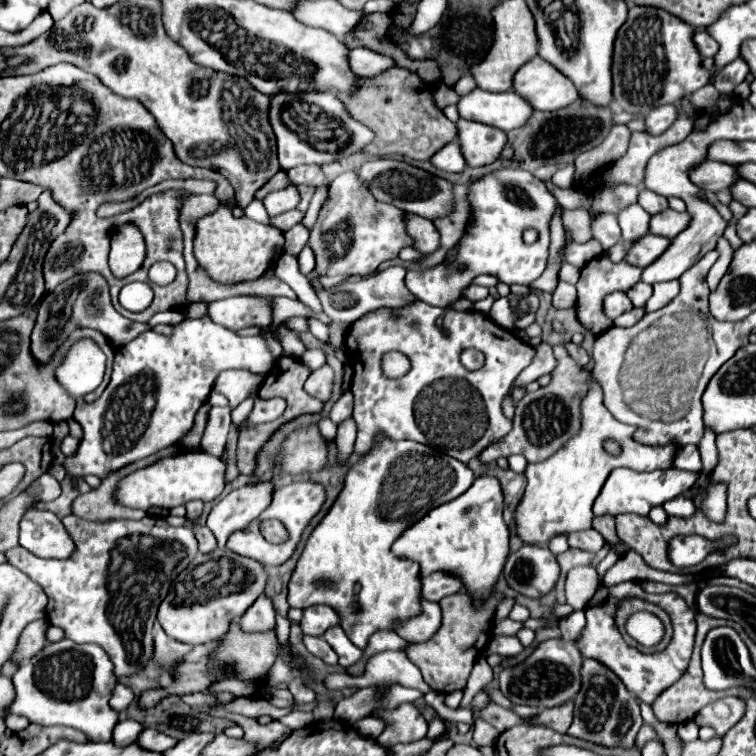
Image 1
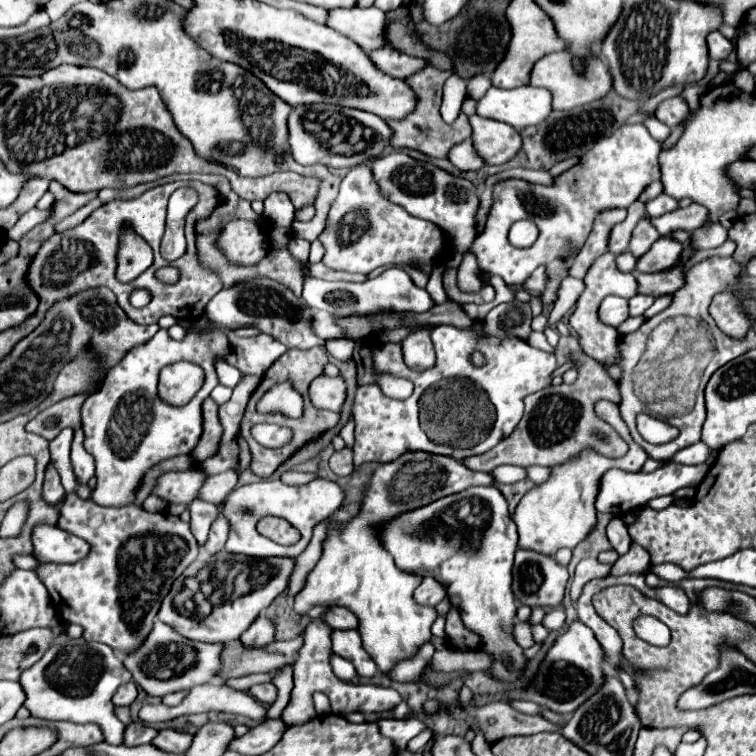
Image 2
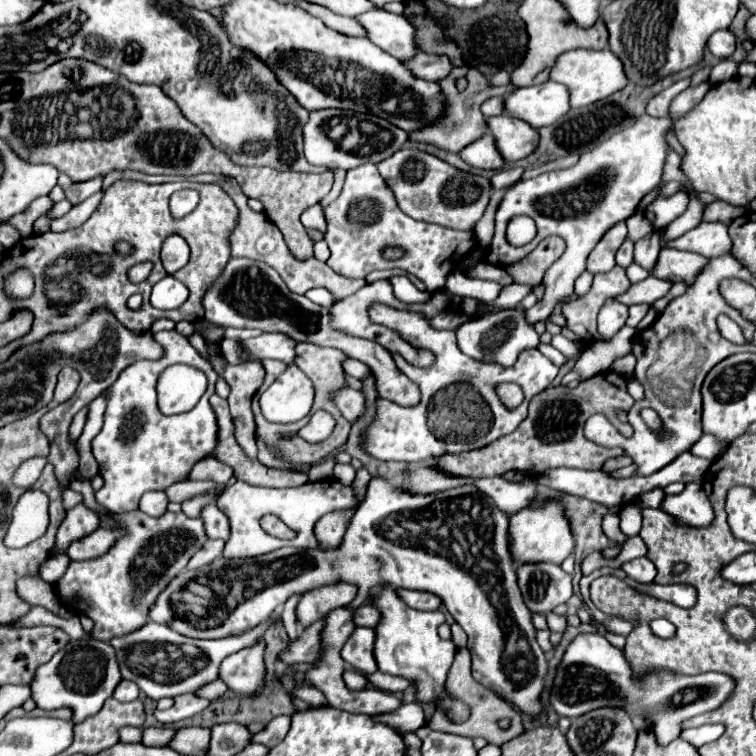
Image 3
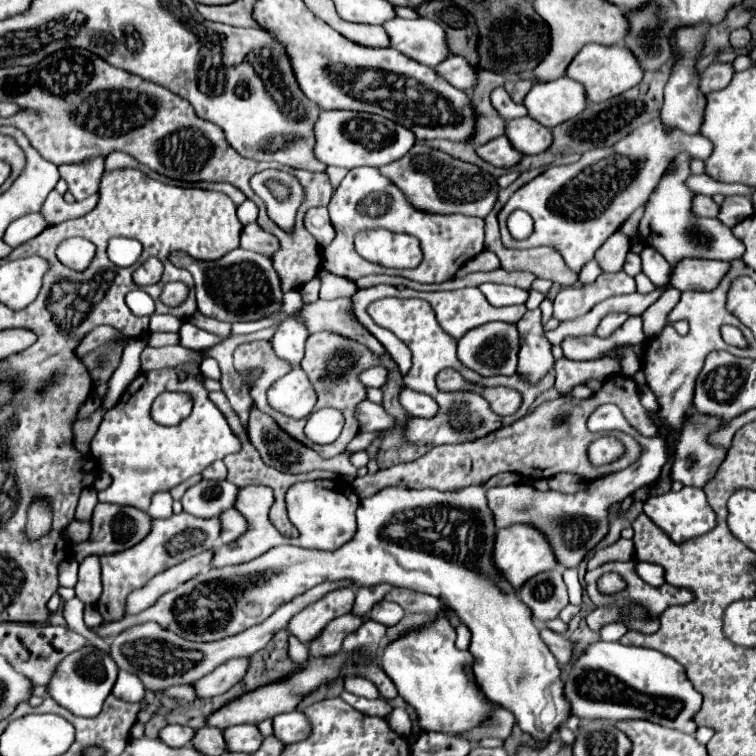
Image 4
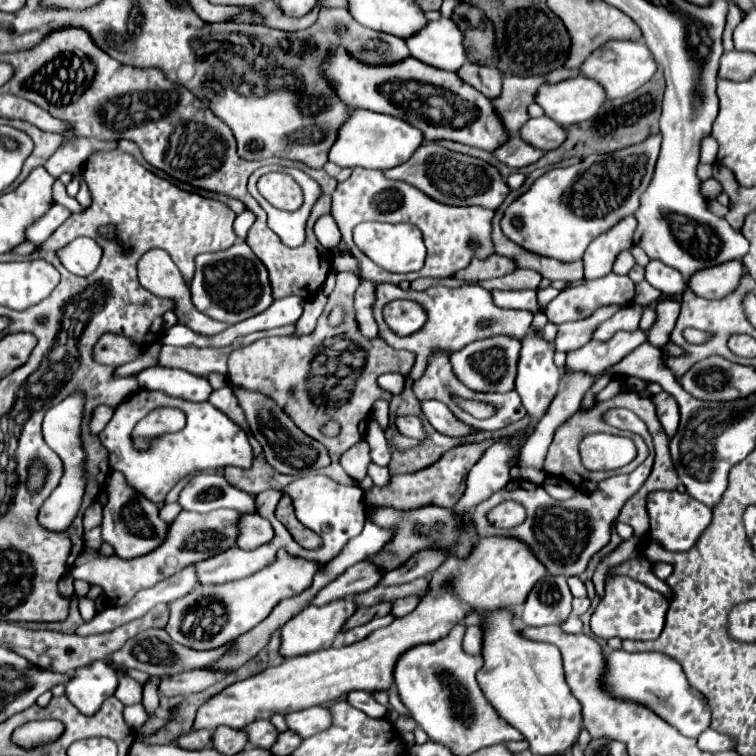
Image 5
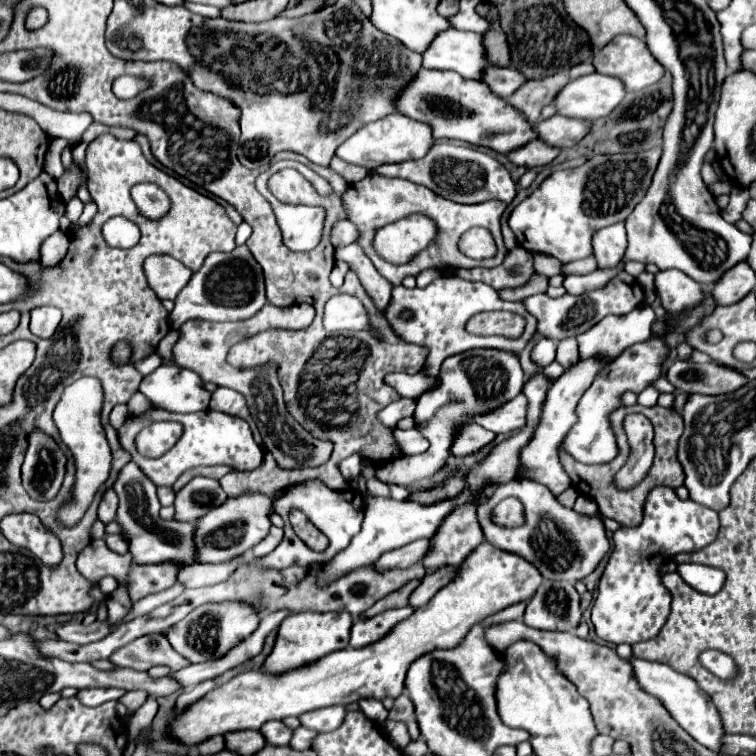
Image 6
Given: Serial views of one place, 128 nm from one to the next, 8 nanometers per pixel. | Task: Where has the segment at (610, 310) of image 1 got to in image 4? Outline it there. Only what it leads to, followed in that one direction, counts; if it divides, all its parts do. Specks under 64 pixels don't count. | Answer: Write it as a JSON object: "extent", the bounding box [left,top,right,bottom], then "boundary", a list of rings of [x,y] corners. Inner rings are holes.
{"extent":[596,314,628,338],"boundary":[[[608,314],[602,318],[602,322],[596,328],[596,336],[600,338],[608,338],[616,328],[620,328],[626,322],[628,314]]]}

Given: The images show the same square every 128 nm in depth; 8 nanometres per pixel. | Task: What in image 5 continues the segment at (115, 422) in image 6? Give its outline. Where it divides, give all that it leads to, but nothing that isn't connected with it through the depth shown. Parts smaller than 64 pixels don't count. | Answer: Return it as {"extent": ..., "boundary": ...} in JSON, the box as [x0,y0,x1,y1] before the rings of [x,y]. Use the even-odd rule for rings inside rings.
{"extent":[89,405,115,434],"boundary":[[[100,405],[95,410],[96,412],[92,415],[89,427],[92,434],[99,434],[110,421],[115,409],[106,405]]]}

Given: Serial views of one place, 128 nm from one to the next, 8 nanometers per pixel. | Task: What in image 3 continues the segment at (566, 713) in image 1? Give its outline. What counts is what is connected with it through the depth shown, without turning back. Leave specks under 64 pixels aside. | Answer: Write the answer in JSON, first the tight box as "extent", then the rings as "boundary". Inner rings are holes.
{"extent":[426,648,524,744],"boundary":[[[466,648],[458,650],[452,666],[450,666],[450,672],[448,672],[448,680],[446,680],[446,690],[448,690],[448,696],[456,696],[456,700],[461,700],[470,708],[470,716],[466,722],[460,722],[460,724],[454,724],[454,722],[448,722],[446,714],[442,712],[442,708],[439,705],[434,708],[434,714],[430,718],[430,722],[426,724],[428,728],[432,730],[440,730],[440,732],[450,732],[450,734],[460,734],[460,736],[468,736],[468,738],[476,738],[476,736],[482,736],[488,744],[504,744],[516,736],[520,736],[524,732],[524,726],[522,726],[522,716],[520,712],[516,712],[506,700],[498,698],[492,690],[484,688],[482,684],[478,684],[476,680],[472,680],[472,674],[470,674],[470,652]]]}

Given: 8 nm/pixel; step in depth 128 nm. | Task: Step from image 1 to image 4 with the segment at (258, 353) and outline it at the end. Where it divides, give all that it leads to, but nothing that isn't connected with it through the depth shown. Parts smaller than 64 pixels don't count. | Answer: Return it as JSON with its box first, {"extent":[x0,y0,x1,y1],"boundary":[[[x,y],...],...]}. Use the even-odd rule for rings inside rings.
{"extent":[90,318,308,512],"boundary":[[[288,318],[276,328],[274,336],[270,338],[270,344],[278,358],[282,358],[290,364],[300,364],[300,360],[304,356],[306,338],[308,338],[308,332],[306,332],[304,324],[296,318]],[[162,332],[162,334],[150,334],[148,344],[150,346],[168,346],[168,344],[178,344],[180,336],[174,332]],[[186,362],[186,364],[180,364],[176,368],[162,368],[158,372],[166,372],[168,378],[166,378],[164,384],[170,384],[170,386],[162,386],[162,390],[184,390],[184,392],[192,394],[192,400],[194,400],[192,414],[186,420],[182,420],[180,424],[176,424],[176,426],[156,424],[152,420],[152,414],[150,414],[150,406],[152,406],[152,402],[154,402],[154,398],[158,394],[156,392],[156,388],[158,388],[156,386],[156,370],[144,372],[144,376],[142,376],[142,372],[138,372],[136,378],[128,384],[128,388],[126,388],[124,396],[120,398],[120,402],[112,410],[108,410],[104,414],[104,420],[100,422],[100,428],[94,434],[92,444],[90,444],[92,456],[102,464],[102,470],[112,476],[110,488],[104,490],[104,492],[98,492],[100,502],[112,502],[112,504],[120,504],[120,506],[134,506],[134,508],[140,508],[142,512],[146,512],[148,506],[150,506],[150,496],[154,492],[172,490],[174,486],[188,480],[190,476],[200,474],[214,460],[222,460],[226,454],[238,452],[241,448],[240,441],[232,434],[226,418],[222,416],[222,412],[208,398],[208,390],[204,388],[204,374],[200,372],[200,364]],[[180,372],[186,372],[186,380],[178,378]]]}

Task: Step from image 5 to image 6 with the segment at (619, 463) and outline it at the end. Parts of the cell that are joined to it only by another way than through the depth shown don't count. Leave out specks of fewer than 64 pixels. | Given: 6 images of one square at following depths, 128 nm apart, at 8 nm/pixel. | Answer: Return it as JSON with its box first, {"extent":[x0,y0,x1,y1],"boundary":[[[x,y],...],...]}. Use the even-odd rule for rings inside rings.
{"extent":[564,336,668,464],"boundary":[[[652,336],[646,342],[640,344],[632,344],[628,346],[610,366],[606,366],[596,380],[592,382],[592,386],[584,392],[584,396],[580,398],[578,406],[576,406],[576,416],[578,422],[570,428],[570,432],[564,438],[564,450],[568,454],[572,454],[578,462],[582,464],[608,464],[618,456],[618,444],[616,444],[616,436],[610,430],[610,422],[608,422],[608,414],[620,406],[620,394],[626,390],[632,392],[642,392],[650,382],[654,382],[656,378],[660,378],[662,374],[662,364],[668,356],[668,348],[664,346],[664,340],[658,336]]]}

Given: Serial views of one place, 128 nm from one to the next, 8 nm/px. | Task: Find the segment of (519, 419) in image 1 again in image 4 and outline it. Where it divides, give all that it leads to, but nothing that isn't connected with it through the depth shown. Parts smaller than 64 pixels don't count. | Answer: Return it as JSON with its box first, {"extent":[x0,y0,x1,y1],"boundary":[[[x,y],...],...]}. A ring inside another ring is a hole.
{"extent":[354,374,656,498],"boundary":[[[616,374],[604,380],[600,390],[596,390],[590,398],[576,400],[572,396],[558,396],[554,400],[548,400],[534,408],[526,418],[520,418],[518,422],[510,424],[508,428],[500,428],[498,432],[484,436],[474,442],[464,444],[444,444],[428,450],[424,456],[420,456],[414,462],[408,464],[396,464],[386,470],[378,470],[374,476],[366,474],[364,478],[354,480],[354,492],[360,498],[368,498],[376,494],[376,490],[384,488],[386,484],[402,484],[406,488],[436,488],[436,490],[450,490],[450,488],[464,488],[468,484],[484,484],[498,472],[516,472],[524,478],[538,480],[538,478],[552,478],[560,472],[578,474],[584,480],[592,482],[604,474],[618,472],[632,464],[638,458],[638,446],[626,444],[626,454],[618,460],[606,464],[606,466],[592,466],[588,460],[588,446],[596,440],[596,434],[590,434],[586,428],[588,416],[598,408],[600,404],[616,404],[624,418],[644,436],[656,436],[656,426],[646,416],[646,410],[640,404],[638,398],[638,386],[632,378]]]}

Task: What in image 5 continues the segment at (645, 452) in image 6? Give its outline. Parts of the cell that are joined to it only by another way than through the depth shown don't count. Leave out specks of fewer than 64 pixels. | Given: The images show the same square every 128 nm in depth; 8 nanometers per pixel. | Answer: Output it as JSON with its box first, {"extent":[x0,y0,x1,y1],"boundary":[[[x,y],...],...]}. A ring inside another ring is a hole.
{"extent":[474,408,655,576],"boundary":[[[615,408],[608,410],[604,416],[604,422],[618,428],[618,430],[630,430],[634,434],[640,434],[646,442],[646,446],[650,448],[650,456],[648,460],[644,460],[634,472],[630,474],[620,474],[614,478],[606,478],[598,484],[596,490],[592,492],[576,492],[570,500],[554,500],[550,494],[544,492],[542,486],[536,486],[528,480],[516,478],[510,480],[502,490],[498,490],[496,494],[492,494],[488,500],[480,502],[474,510],[474,520],[476,520],[476,532],[478,536],[496,536],[498,532],[508,532],[508,536],[520,538],[524,540],[532,552],[536,554],[536,558],[548,568],[550,574],[564,574],[564,576],[578,576],[586,570],[590,558],[602,550],[608,542],[610,542],[610,532],[612,532],[612,524],[616,522],[624,502],[634,496],[640,486],[646,482],[646,478],[652,472],[652,464],[654,464],[655,451],[652,444],[652,436],[648,434],[646,428],[642,428],[642,422],[638,420],[633,412],[624,408]],[[500,500],[514,500],[518,504],[524,506],[526,510],[526,520],[520,526],[508,528],[508,530],[500,530],[494,528],[486,514],[500,504]]]}

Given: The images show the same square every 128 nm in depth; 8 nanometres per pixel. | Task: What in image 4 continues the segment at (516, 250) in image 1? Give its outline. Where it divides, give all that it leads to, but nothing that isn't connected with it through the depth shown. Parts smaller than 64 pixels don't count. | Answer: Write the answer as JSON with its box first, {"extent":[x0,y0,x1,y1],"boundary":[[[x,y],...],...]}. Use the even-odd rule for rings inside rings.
{"extent":[498,118,712,382],"boundary":[[[654,118],[612,146],[584,152],[576,164],[548,168],[544,174],[516,190],[500,210],[498,222],[502,244],[518,250],[546,244],[556,246],[566,266],[578,274],[584,264],[594,258],[594,252],[606,242],[606,238],[614,234],[628,220],[628,216],[648,200],[668,164],[680,152],[688,152],[690,156],[704,160],[704,156],[710,156],[712,144],[700,134],[690,136],[678,128],[668,130],[660,118]],[[514,210],[526,210],[534,218],[536,234],[532,234],[528,240],[514,240],[508,234],[506,218]],[[540,308],[526,312],[518,322],[520,332],[520,360],[518,372],[530,380],[538,382],[554,364],[554,356],[550,352],[550,342],[544,336],[544,328],[540,322]]]}

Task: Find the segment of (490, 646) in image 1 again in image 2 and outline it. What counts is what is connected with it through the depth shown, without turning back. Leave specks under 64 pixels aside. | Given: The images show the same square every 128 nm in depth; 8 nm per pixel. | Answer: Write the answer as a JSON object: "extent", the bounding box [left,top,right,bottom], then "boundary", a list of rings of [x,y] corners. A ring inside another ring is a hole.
{"extent":[512,622,534,648],"boundary":[[[518,622],[518,624],[514,626],[512,636],[514,636],[514,640],[516,640],[516,644],[518,644],[520,648],[530,648],[530,646],[534,646],[532,632],[530,632],[530,626],[528,626],[526,622]]]}

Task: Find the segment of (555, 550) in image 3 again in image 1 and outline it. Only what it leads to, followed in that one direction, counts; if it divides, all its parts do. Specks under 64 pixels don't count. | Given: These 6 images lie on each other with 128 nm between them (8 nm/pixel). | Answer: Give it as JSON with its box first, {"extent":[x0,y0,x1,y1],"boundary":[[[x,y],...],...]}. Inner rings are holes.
{"extent":[516,380,676,546],"boundary":[[[590,380],[590,388],[580,402],[580,414],[582,420],[576,436],[572,436],[548,460],[528,464],[524,470],[528,486],[516,508],[516,530],[524,542],[546,546],[548,540],[556,534],[570,534],[592,528],[592,504],[614,468],[626,466],[632,470],[666,470],[674,464],[676,444],[670,442],[664,446],[650,446],[634,440],[634,428],[618,422],[604,408],[600,386],[594,380]],[[606,440],[618,442],[620,452],[608,454],[604,450]]]}

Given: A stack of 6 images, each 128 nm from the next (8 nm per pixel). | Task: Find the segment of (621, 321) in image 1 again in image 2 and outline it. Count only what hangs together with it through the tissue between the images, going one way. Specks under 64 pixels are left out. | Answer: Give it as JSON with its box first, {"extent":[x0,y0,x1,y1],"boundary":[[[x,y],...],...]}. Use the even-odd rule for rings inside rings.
{"extent":[618,316,646,334],"boundary":[[[630,316],[628,320],[624,320],[624,322],[618,326],[618,332],[620,332],[620,334],[628,334],[628,332],[634,332],[636,328],[640,328],[640,324],[642,324],[644,320],[646,320],[644,316]]]}

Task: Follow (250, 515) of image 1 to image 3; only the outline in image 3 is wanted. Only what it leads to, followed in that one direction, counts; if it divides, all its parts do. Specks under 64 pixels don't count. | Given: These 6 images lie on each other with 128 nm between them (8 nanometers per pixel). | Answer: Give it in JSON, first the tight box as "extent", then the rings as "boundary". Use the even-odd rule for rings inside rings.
{"extent":[188,540,224,568],"boundary":[[[206,540],[204,546],[188,562],[188,568],[200,568],[204,564],[210,564],[214,558],[220,558],[224,550],[224,545],[224,540]]]}

